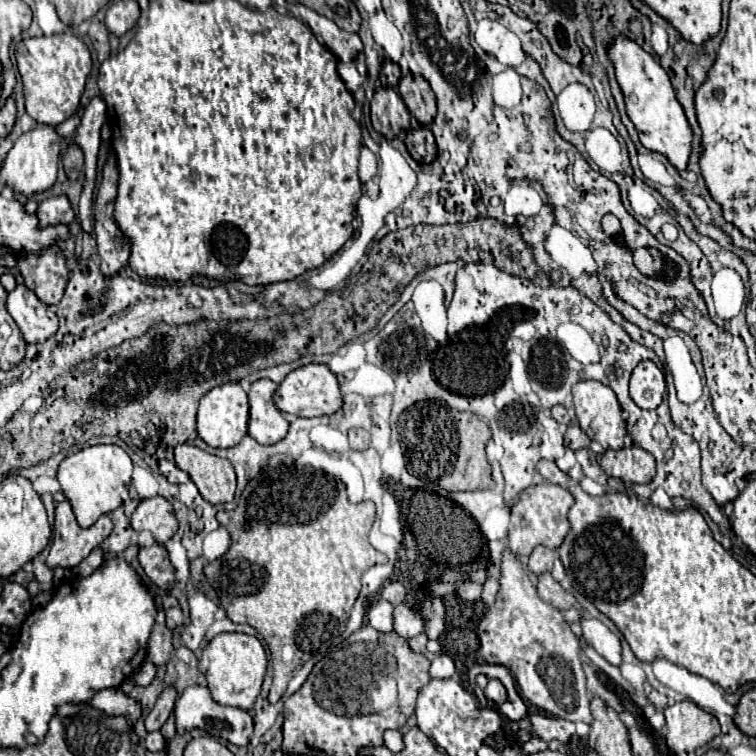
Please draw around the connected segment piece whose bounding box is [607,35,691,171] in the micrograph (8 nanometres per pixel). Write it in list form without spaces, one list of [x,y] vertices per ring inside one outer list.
[[[619,35],[607,47],[607,57],[613,63],[617,83],[625,97],[625,109],[629,119],[633,121],[641,143],[657,153],[663,153],[679,171],[687,169],[689,153],[691,153],[691,127],[685,119],[683,107],[675,97],[669,75],[659,65],[659,61],[643,51],[635,41]]]

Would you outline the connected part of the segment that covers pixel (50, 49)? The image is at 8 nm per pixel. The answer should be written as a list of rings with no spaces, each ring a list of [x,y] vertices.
[[[57,33],[49,37],[23,39],[15,45],[17,69],[23,81],[23,97],[27,115],[43,125],[59,125],[69,119],[85,89],[85,79],[91,71],[91,55],[87,45],[73,33]]]

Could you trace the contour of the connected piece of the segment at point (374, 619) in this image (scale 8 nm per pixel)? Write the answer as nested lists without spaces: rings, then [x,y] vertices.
[[[375,597],[367,609],[367,621],[381,633],[393,631],[393,605],[381,597]]]

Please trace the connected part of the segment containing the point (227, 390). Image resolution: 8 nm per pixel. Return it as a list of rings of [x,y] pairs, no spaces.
[[[225,383],[221,387],[215,387],[207,395],[203,395],[199,403],[197,431],[199,431],[199,437],[209,447],[221,447],[221,449],[235,447],[247,435],[247,421],[249,421],[247,393],[239,383]]]

